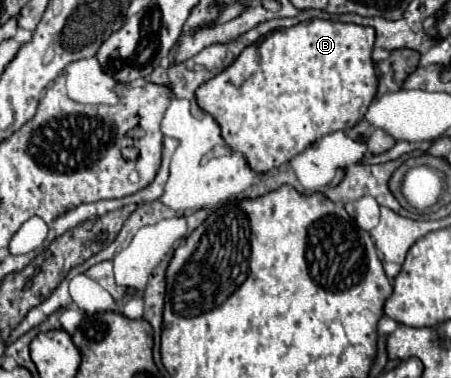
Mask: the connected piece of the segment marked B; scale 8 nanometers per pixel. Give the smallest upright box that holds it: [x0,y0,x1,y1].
[195,19,377,173]

